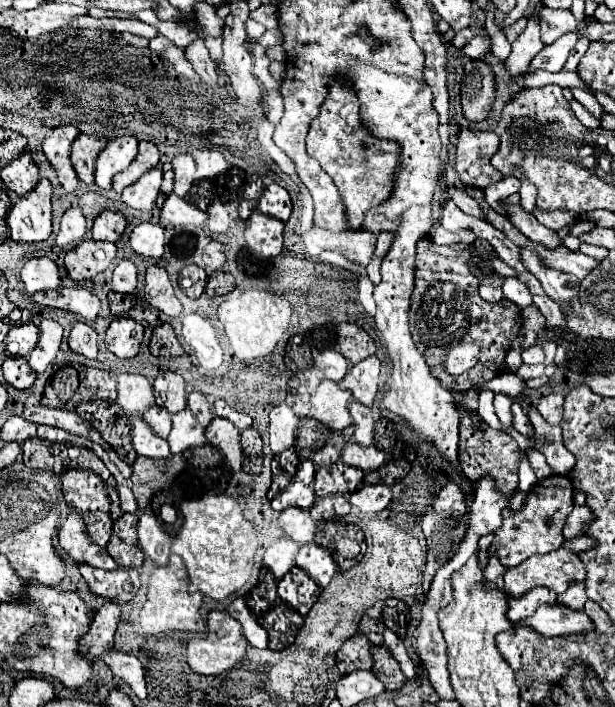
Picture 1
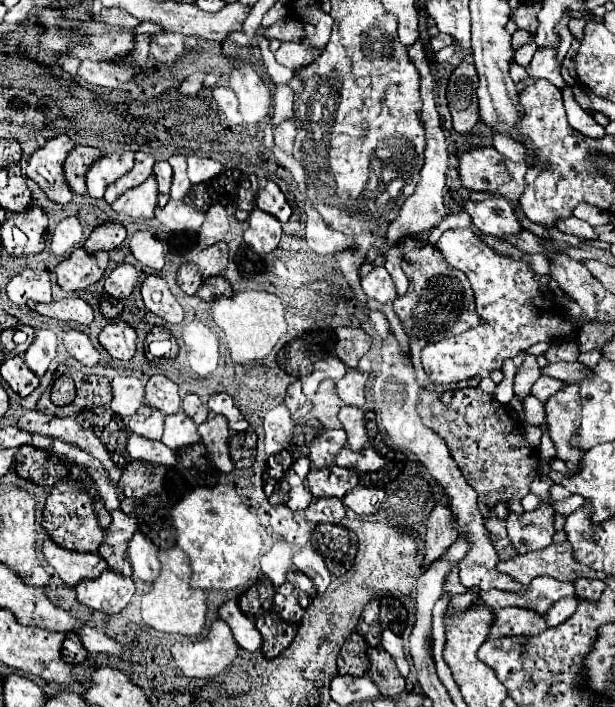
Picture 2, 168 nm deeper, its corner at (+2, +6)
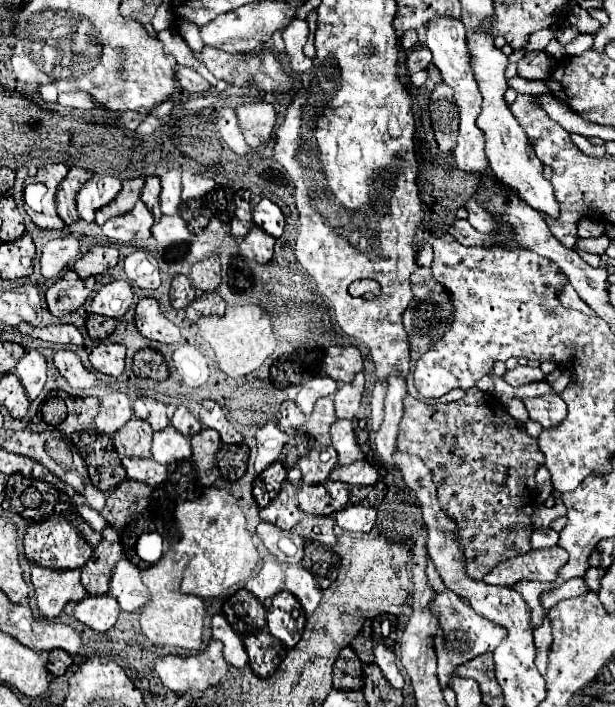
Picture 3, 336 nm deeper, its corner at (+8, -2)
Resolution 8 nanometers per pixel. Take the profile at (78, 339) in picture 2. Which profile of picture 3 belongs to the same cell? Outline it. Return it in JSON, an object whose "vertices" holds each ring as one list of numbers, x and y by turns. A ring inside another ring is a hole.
{"vertices":[[60,349,54,353,54,365,60,371,60,375,68,381,74,389,90,389,96,383,96,377,86,371,86,367,80,363,78,355,68,349]]}

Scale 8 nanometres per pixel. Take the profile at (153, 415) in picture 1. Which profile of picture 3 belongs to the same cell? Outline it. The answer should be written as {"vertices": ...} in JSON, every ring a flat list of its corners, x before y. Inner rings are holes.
{"vertices":[[130,419,122,429,118,429,112,437,116,451,122,457,130,459,150,459,150,443,152,443,152,427,142,423,140,419]]}

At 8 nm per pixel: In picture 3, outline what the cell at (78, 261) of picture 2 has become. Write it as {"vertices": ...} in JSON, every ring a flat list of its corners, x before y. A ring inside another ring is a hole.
{"vertices":[[68,271,60,281,56,281,46,291,46,305,54,317,64,317,74,313,84,305,88,295,94,291,94,277,80,279,74,271]]}

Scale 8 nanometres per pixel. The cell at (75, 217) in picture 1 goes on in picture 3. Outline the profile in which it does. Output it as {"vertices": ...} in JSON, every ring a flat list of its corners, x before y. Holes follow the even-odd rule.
{"vertices":[[70,237,52,239,44,245,40,265,42,265,42,277,44,279,58,279,78,257,82,255,80,241]]}

